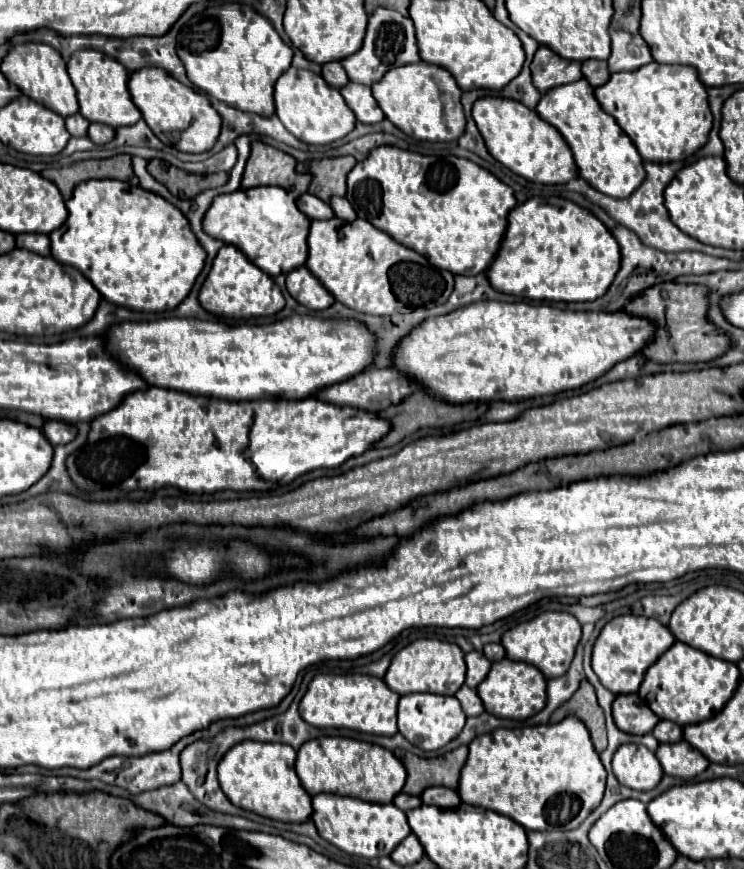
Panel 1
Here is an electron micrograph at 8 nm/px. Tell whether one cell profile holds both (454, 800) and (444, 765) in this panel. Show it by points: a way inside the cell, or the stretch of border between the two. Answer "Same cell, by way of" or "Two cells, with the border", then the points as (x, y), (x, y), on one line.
Two cells, with the border (420, 796), (428, 787), (433, 786), (444, 786), (451, 787), (452, 789), (457, 789)

